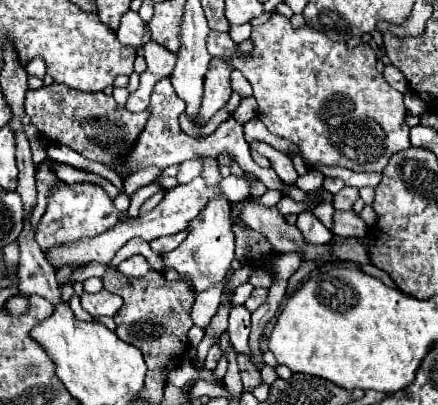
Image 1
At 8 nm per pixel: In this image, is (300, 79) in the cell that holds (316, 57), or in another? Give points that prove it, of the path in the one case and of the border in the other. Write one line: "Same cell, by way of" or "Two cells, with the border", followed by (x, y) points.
Same cell, by way of (309, 67)

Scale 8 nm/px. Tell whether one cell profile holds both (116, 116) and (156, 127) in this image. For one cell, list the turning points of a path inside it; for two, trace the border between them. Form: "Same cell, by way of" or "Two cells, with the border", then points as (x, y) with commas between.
Two cells, with the border (125, 160), (128, 153), (134, 149), (135, 142), (138, 142), (139, 134), (144, 130), (148, 119), (151, 117), (151, 111), (148, 108)

